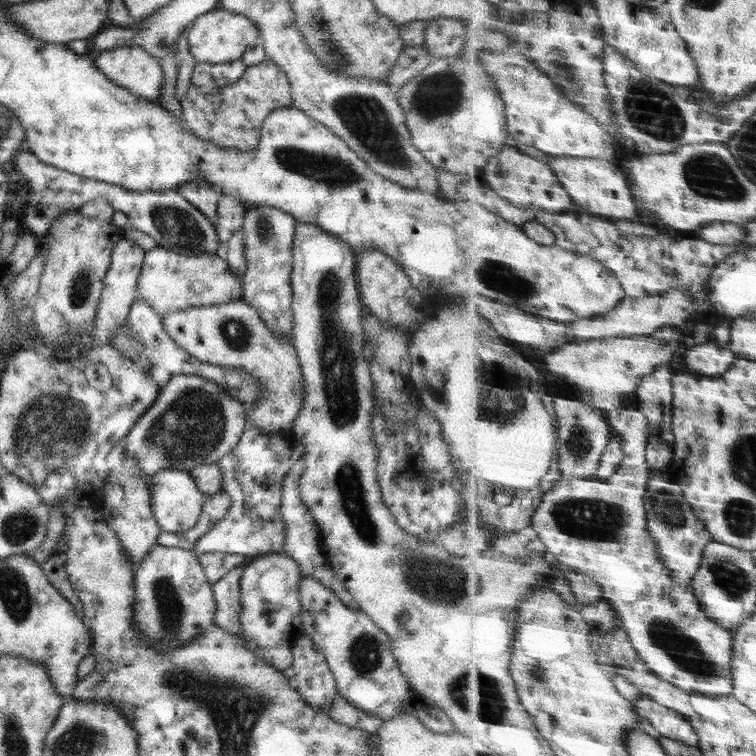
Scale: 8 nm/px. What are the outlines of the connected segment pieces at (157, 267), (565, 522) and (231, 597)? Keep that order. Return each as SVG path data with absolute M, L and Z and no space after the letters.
M156 245L145 252L138 277L139 298L161 317L182 308L224 304L242 298L242 280L236 278L228 262L216 254L190 256Z
M624 408L624 410L612 410L610 412L610 422L614 422L614 426L620 431L622 435L622 444L624 444L624 452L626 452L626 458L624 462L620 464L621 470L611 479L599 479L599 478L564 478L564 482L556 485L554 490L546 492L544 498L542 498L542 506L536 510L534 518L532 518L532 527L534 530L538 530L540 538L546 543L548 555L556 558L561 562L562 566L574 568L578 572L584 572L588 574L592 579L597 580L602 588L604 588L605 600L609 600L613 603L613 608L622 616L624 622L624 629L630 633L630 638L634 643L634 647L640 651L640 657L646 659L646 663L658 673L662 675L664 679L674 683L678 687L691 692L700 693L715 696L732 696L734 694L734 670L732 670L732 662L734 660L734 630L728 627L722 626L722 623L710 618L706 615L705 606L702 605L700 597L696 594L696 589L692 583L684 585L680 581L676 581L672 574L674 571L664 563L662 559L662 553L658 549L658 541L654 539L654 535L650 533L650 527L648 527L649 510L646 507L646 496L648 496L648 488L650 479L653 476L653 470L649 466L649 460L647 457L648 446L650 446L650 434L653 434L650 428L650 419L647 414L644 414L641 410L636 408Z
M245 565L234 567L212 588L217 609L214 622L234 635L242 635L238 619L241 612L240 578L244 574Z

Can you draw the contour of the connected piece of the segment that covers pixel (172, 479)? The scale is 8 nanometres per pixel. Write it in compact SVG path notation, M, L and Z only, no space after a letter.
M166 468L158 470L153 476L149 476L149 491L152 514L162 531L169 533L183 533L194 528L202 514L202 506L207 497L198 490L196 483L186 470Z

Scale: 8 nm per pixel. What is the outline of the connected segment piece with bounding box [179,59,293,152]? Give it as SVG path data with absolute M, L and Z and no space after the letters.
M268 59L246 67L240 79L214 90L214 93L202 93L191 82L179 99L188 130L208 144L240 152L252 152L260 144L260 130L265 118L273 110L290 107L293 101L286 73Z

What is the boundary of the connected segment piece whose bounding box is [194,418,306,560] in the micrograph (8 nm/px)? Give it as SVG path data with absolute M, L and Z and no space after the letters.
M247 418L238 444L216 463L222 472L223 490L230 496L230 508L222 520L197 539L194 551L237 554L249 560L268 553L282 553L286 540L281 514L282 481L295 460L304 455L306 450L294 432L266 436Z

